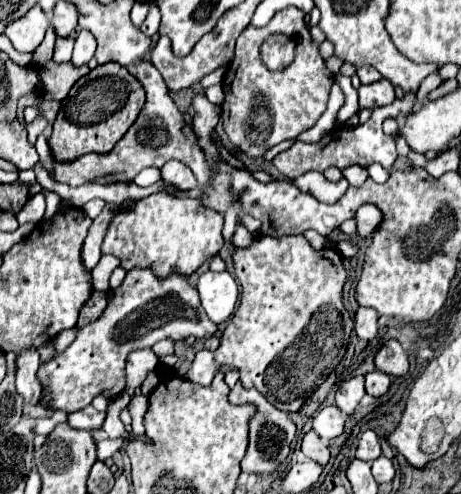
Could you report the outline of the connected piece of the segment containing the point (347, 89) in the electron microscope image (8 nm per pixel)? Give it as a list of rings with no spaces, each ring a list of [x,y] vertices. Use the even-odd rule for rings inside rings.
[[[336,74],[335,81],[340,85],[345,95],[343,108],[337,112],[337,118],[335,118],[335,122],[339,122],[339,124],[345,124],[345,122],[347,122],[347,120],[349,120],[353,114],[357,114],[357,112],[360,111],[358,104],[358,92],[357,89],[353,87],[350,77]]]

